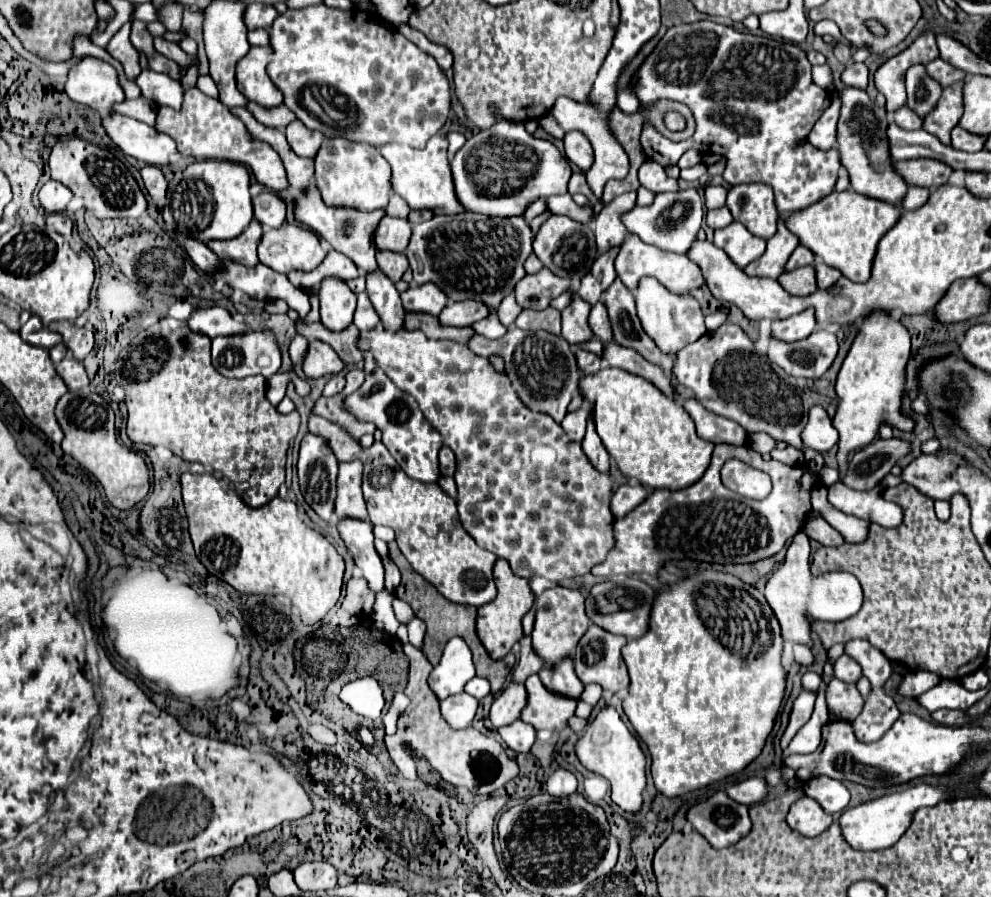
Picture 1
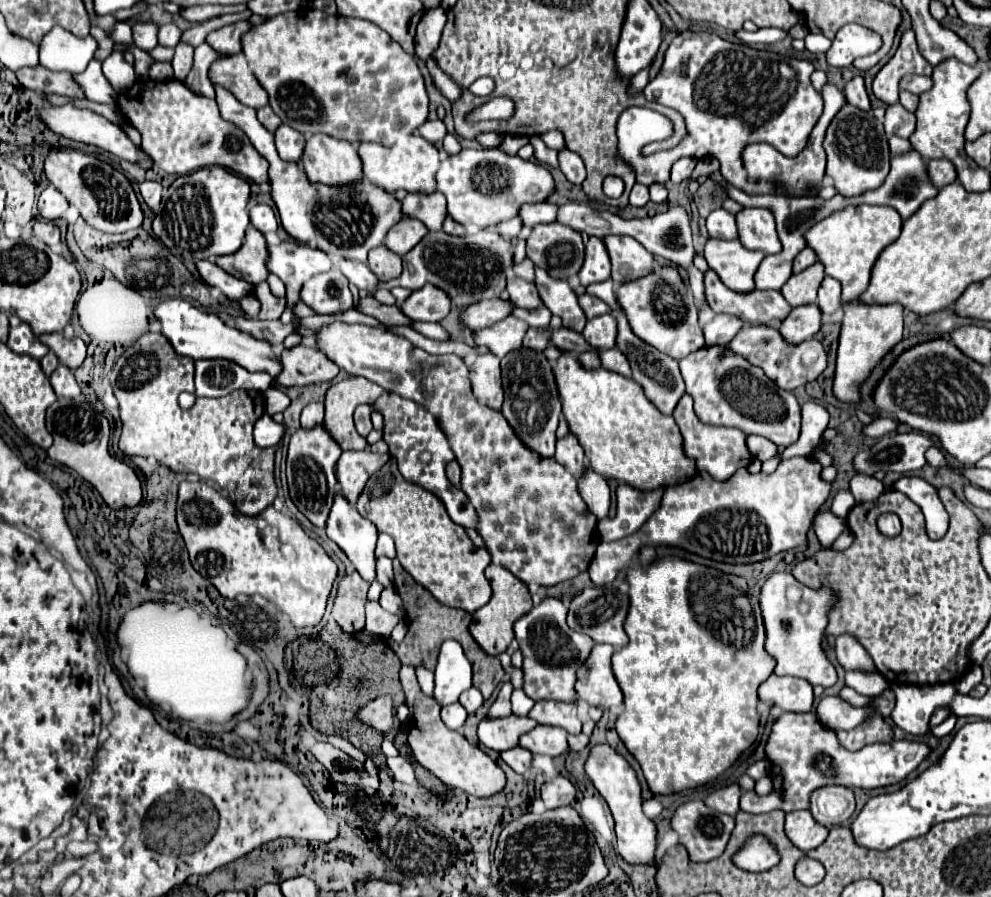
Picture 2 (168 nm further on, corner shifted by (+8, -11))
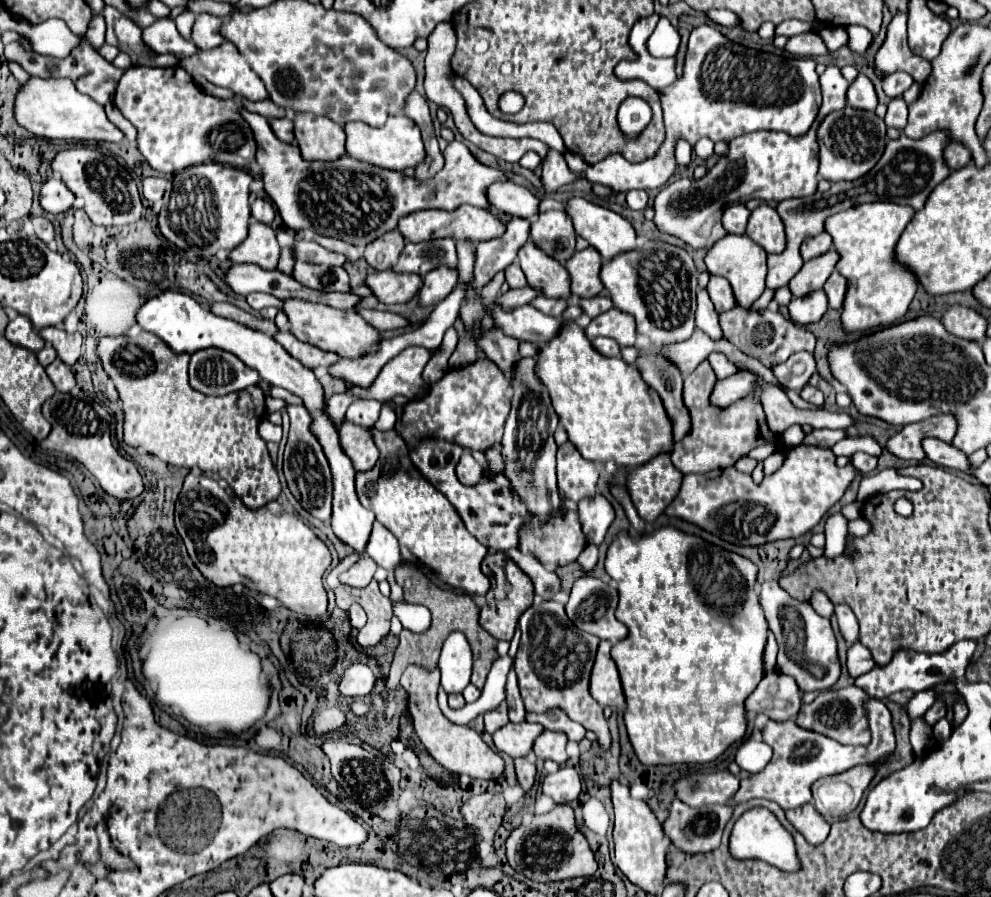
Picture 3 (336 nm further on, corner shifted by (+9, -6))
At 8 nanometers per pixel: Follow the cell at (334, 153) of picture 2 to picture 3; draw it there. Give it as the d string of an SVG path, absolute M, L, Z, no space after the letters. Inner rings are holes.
M294 114L294 136L296 142L302 150L302 158L304 160L326 160L332 162L336 158L340 158L342 154L346 154L346 134L344 128L332 120L328 120L326 116L316 116L312 118L312 114Z

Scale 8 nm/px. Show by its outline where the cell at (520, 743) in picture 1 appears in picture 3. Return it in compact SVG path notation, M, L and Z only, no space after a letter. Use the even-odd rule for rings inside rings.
M516 758L514 764L516 764L518 784L522 786L524 792L530 792L530 788L534 786L534 780L536 780L536 766L528 758Z

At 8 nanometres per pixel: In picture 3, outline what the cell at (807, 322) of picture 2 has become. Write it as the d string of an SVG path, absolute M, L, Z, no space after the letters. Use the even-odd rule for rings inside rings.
M816 290L808 296L794 298L788 306L792 320L798 324L810 324L810 322L820 320L826 308L828 308L828 300L826 300L824 290Z

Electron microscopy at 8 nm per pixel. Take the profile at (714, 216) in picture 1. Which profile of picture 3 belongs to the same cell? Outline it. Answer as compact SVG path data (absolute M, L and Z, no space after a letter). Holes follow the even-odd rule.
M732 204L722 216L722 224L730 234L744 234L750 210L744 204Z

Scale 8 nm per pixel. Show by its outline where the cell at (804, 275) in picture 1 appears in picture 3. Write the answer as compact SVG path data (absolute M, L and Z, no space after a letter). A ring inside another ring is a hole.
M830 248L826 254L804 262L800 272L788 284L792 294L796 298L800 298L800 296L806 296L814 290L820 290L824 286L824 282L830 278L830 274L834 272L838 258L840 258L838 252L834 248Z

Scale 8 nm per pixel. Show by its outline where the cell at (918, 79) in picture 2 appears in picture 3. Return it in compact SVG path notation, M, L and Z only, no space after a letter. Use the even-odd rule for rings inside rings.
M894 72L894 74L888 74L884 78L884 94L890 96L890 98L896 98L896 96L902 96L902 92L906 92L906 88L912 86L912 76L906 74L906 72Z

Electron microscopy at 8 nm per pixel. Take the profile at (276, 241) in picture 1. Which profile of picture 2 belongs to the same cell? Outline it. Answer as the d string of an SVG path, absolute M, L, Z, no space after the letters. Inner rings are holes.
M283 241L279 245L269 245L269 261L265 267L285 283L287 307L280 321L288 324L293 320L292 308L299 301L297 293L301 291L301 285L309 277L329 271L331 265L329 257L323 251L313 249L305 243Z

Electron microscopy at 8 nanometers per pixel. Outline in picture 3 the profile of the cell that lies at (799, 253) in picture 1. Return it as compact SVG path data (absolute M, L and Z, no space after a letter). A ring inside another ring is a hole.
M822 232L820 236L812 236L812 238L804 240L800 252L802 252L804 260L810 260L814 256L820 256L820 254L828 252L830 248L832 248L832 238L828 236L828 232Z

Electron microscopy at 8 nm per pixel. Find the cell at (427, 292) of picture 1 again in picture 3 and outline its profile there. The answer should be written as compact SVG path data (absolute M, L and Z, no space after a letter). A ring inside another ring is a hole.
M434 268L424 276L424 284L418 292L420 306L436 306L458 284L458 268Z

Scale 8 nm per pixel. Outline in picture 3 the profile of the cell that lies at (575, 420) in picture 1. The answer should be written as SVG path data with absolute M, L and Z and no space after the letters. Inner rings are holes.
M572 442L562 444L558 448L558 488L562 494L576 504L584 498L592 500L596 496L596 482L596 464L584 460Z

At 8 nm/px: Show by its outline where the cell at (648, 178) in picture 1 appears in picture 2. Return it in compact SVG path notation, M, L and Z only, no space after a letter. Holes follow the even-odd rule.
M635 183L629 195L629 203L635 207L643 207L649 201L649 187L643 183Z

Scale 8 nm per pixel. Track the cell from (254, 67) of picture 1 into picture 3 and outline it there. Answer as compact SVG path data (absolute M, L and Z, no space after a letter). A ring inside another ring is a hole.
M222 42L220 46L216 46L212 50L200 50L200 52L192 54L192 56L186 56L184 60L180 60L180 66L190 76L204 76L206 80L210 80L216 86L230 88L236 96L244 96L248 100L264 100L264 98L268 98L264 82L260 80L260 76L254 74L254 70L240 56L240 52L236 50L236 46L232 42Z

